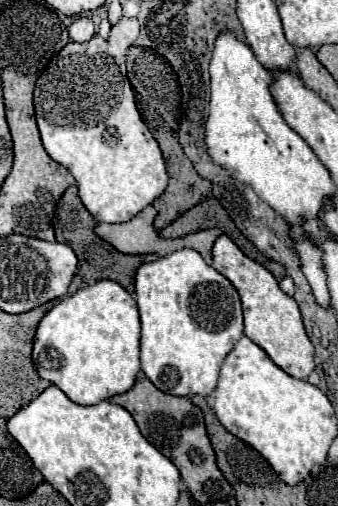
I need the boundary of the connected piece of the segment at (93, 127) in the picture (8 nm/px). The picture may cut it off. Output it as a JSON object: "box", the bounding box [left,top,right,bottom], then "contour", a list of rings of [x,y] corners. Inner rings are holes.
{"box":[34,18,166,222],"contour":[[[122,18],[112,26],[110,40],[102,40],[98,34],[84,44],[70,42],[66,44],[58,56],[54,56],[48,68],[36,82],[34,90],[34,108],[36,122],[42,136],[44,150],[52,160],[66,166],[76,180],[80,200],[86,210],[94,214],[98,222],[128,222],[142,208],[152,204],[166,188],[166,166],[158,142],[142,122],[134,90],[126,78],[124,54],[138,38],[140,24],[136,18]]]}

